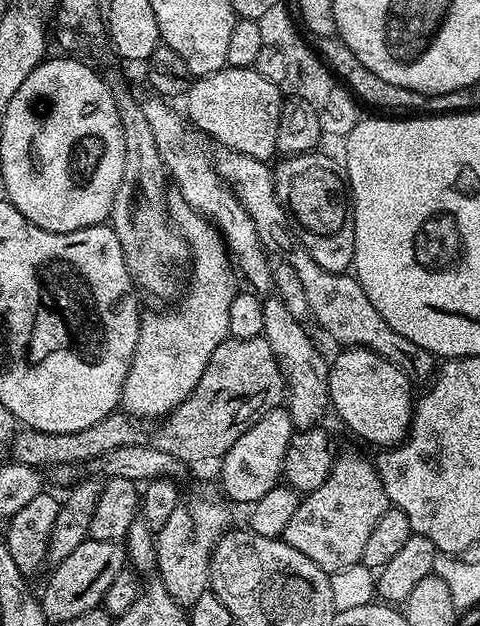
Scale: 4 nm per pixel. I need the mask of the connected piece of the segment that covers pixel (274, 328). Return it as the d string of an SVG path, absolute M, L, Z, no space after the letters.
M272 295L264 301L264 324L263 336L267 337L270 347L276 356L276 362L280 373L284 377L286 386L286 408L288 420L297 430L311 429L317 424L316 421L323 415L324 409L329 408L328 399L328 367L329 362L324 361L322 354L316 350L314 342L308 338L308 333L303 329L301 318L290 315L286 307L280 302L280 298Z

